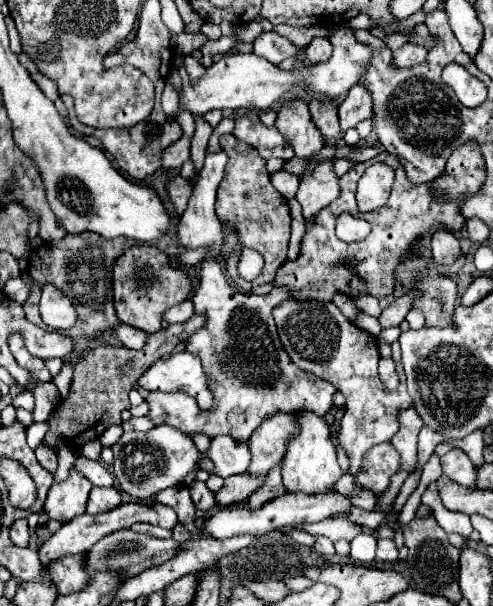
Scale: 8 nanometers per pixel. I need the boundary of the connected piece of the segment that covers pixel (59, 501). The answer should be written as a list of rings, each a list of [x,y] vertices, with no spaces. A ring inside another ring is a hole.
[[[72,468],[68,480],[54,484],[48,492],[44,512],[62,524],[70,522],[76,516],[82,516],[86,512],[86,502],[90,494],[92,484],[84,480],[84,476],[76,476],[76,470]]]

